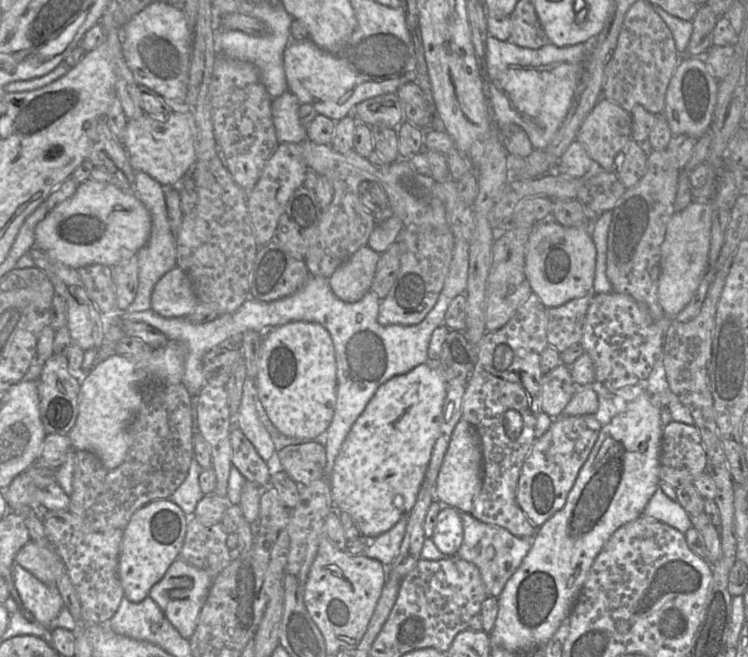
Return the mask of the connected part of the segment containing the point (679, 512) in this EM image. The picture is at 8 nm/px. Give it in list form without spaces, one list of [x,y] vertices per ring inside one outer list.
[[[660,488],[649,500],[642,515],[663,522],[683,534],[692,527],[690,516],[685,509],[676,500],[671,500]]]

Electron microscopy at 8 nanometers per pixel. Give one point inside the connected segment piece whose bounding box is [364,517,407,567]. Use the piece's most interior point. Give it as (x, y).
(386, 547)

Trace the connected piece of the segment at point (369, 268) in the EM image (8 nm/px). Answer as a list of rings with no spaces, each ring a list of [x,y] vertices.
[[[368,245],[357,250],[328,278],[333,293],[346,303],[355,303],[361,300],[371,290],[380,256],[381,254],[371,249]]]

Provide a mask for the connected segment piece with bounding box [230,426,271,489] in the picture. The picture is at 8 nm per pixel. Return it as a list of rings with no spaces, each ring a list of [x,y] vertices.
[[[232,426],[230,432],[232,464],[247,481],[255,483],[261,489],[270,486],[270,471],[266,461],[238,426]]]

